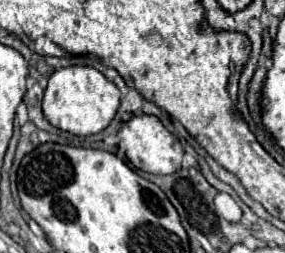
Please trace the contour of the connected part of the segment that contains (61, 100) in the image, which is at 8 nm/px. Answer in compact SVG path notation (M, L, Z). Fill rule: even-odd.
M64 67L50 75L44 91L44 117L58 129L78 137L100 133L110 125L120 105L120 91L94 67Z

